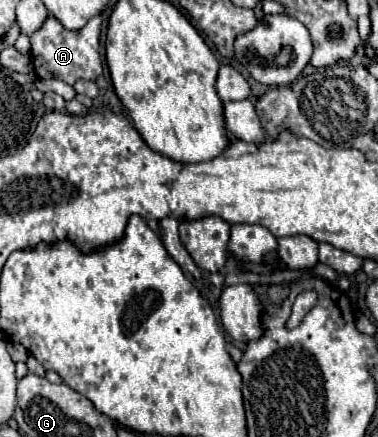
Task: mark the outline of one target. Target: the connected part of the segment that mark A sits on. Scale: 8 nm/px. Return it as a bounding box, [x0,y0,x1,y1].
[31,16,103,84]

